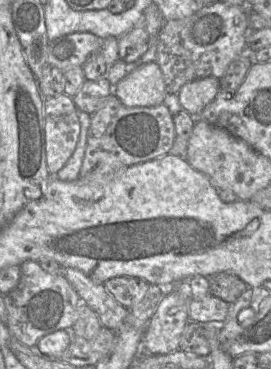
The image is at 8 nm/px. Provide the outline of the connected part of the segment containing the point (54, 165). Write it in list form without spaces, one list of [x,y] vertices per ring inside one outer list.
[[[66,93],[44,98],[46,163],[51,175],[56,175],[68,162],[77,146],[81,125],[73,97]]]

